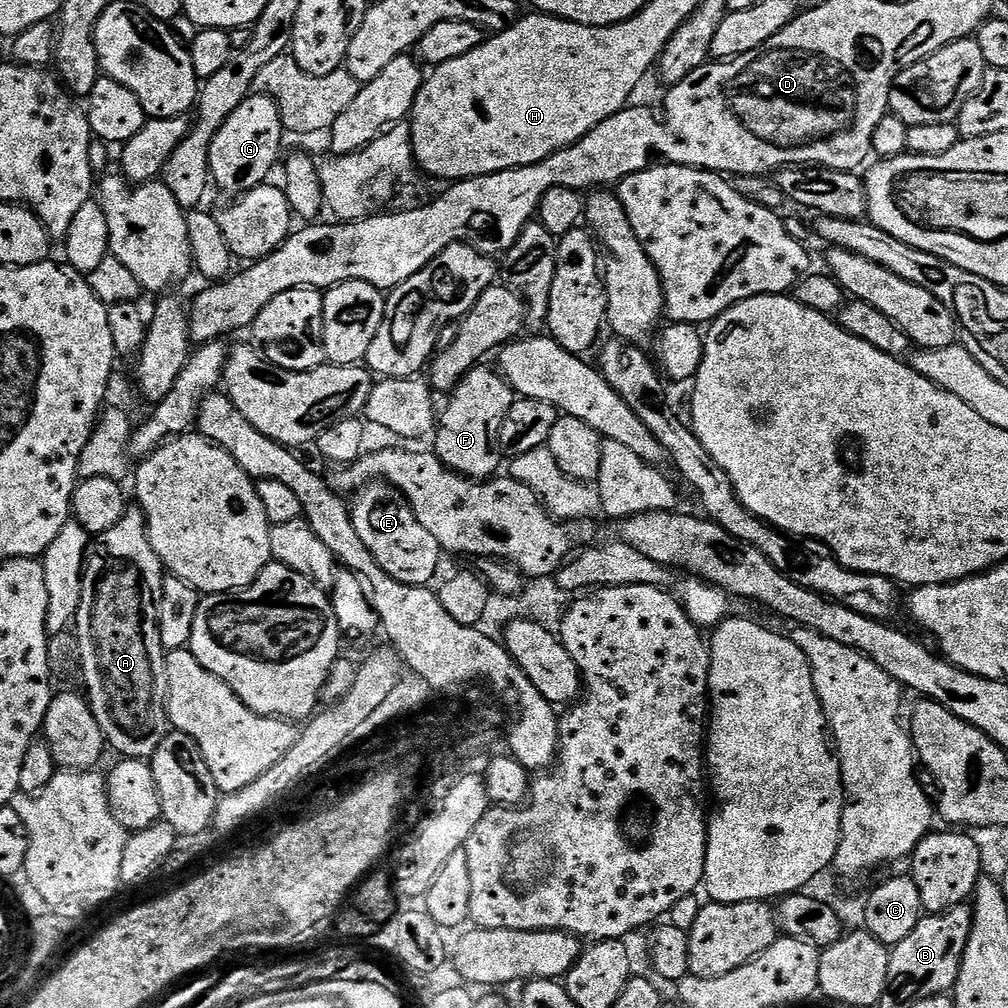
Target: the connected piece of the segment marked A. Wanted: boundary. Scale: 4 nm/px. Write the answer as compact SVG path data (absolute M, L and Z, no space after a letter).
M139 506L125 507L122 518L91 541L84 557L81 602L74 621L80 672L88 687L87 702L92 707L94 718L98 718L98 726L102 726L107 747L129 760L151 758L170 731L166 649L162 646L156 625L156 602L165 575L166 569L150 542L148 523Z

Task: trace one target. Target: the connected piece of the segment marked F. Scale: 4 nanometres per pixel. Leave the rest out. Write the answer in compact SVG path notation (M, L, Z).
M485 366L471 368L447 397L448 405L439 413L434 429L436 457L447 468L462 476L492 478L497 475L501 453L498 451L500 427L510 410L514 393L499 371Z

